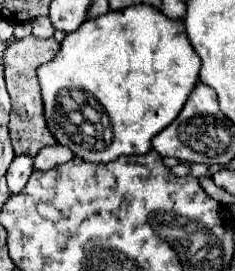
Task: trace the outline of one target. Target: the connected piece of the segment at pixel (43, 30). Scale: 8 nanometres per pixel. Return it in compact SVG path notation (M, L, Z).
M47 16L31 20L31 24L33 24L33 34L37 38L51 38L53 32L55 32L55 28L53 28L53 24L51 24L51 20Z

